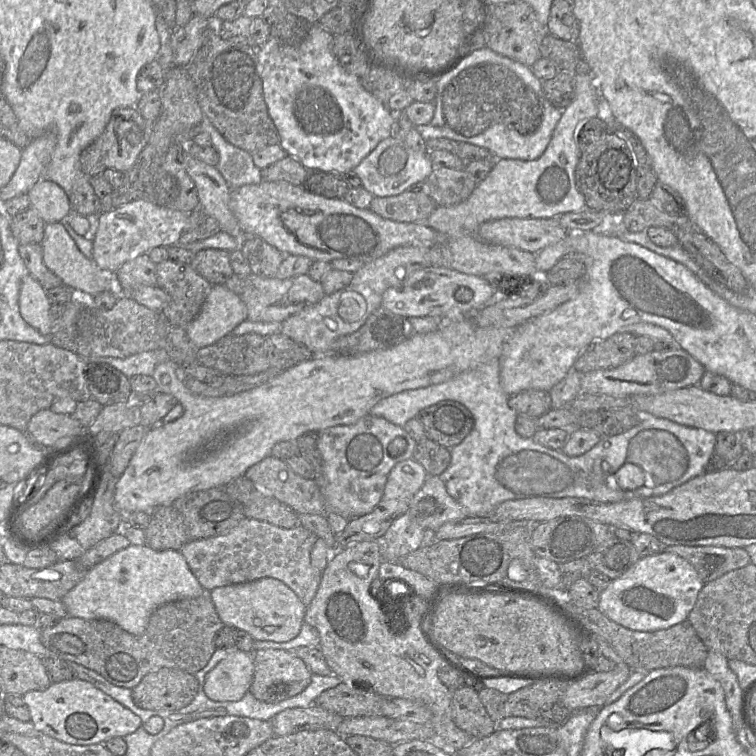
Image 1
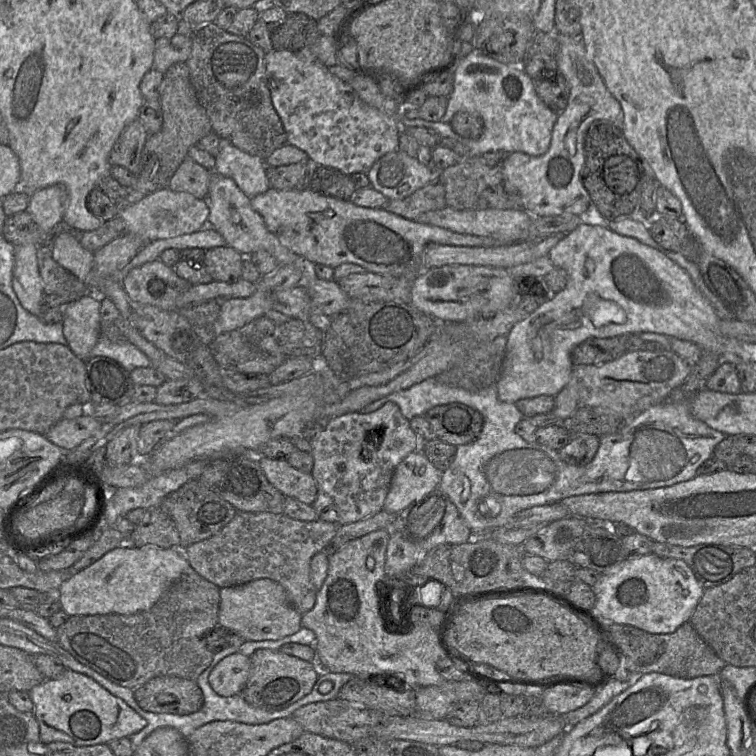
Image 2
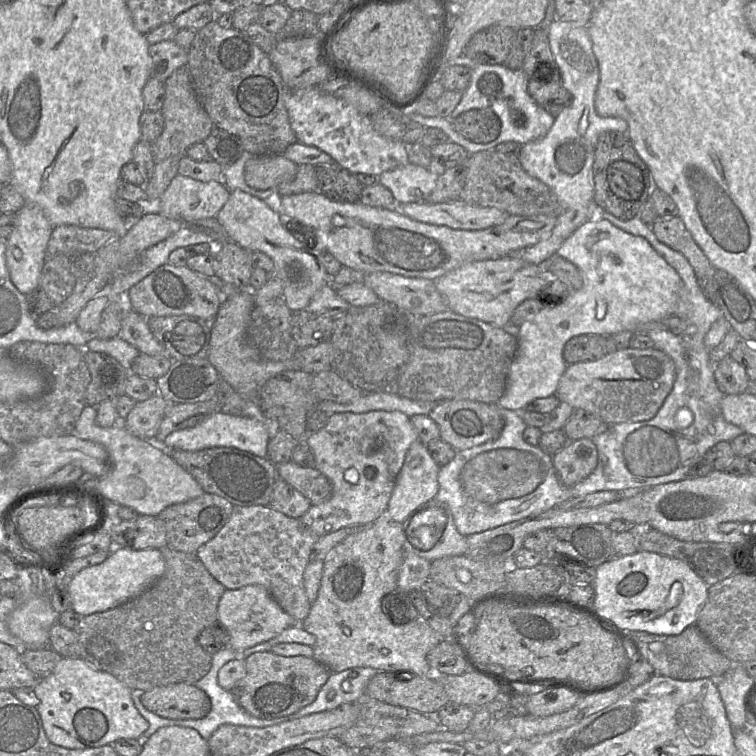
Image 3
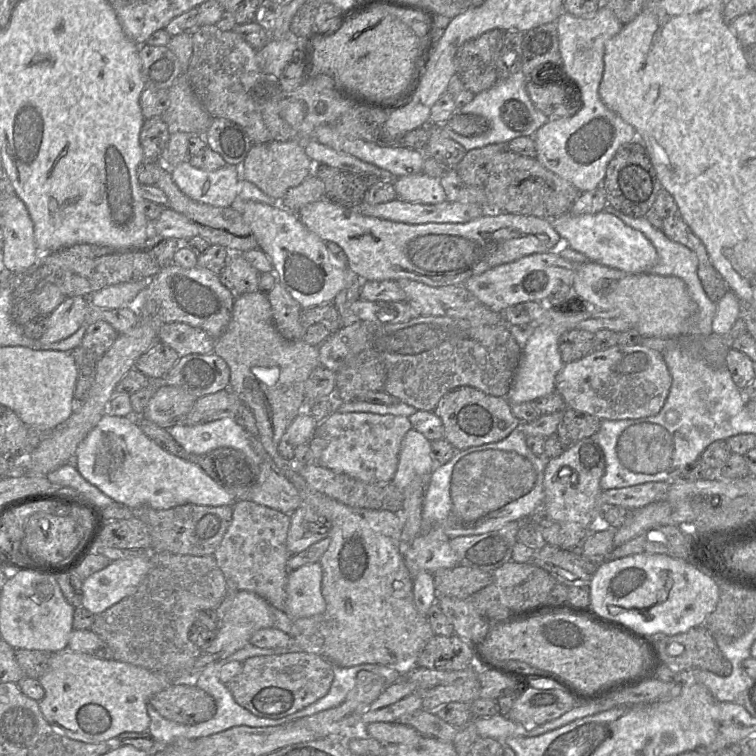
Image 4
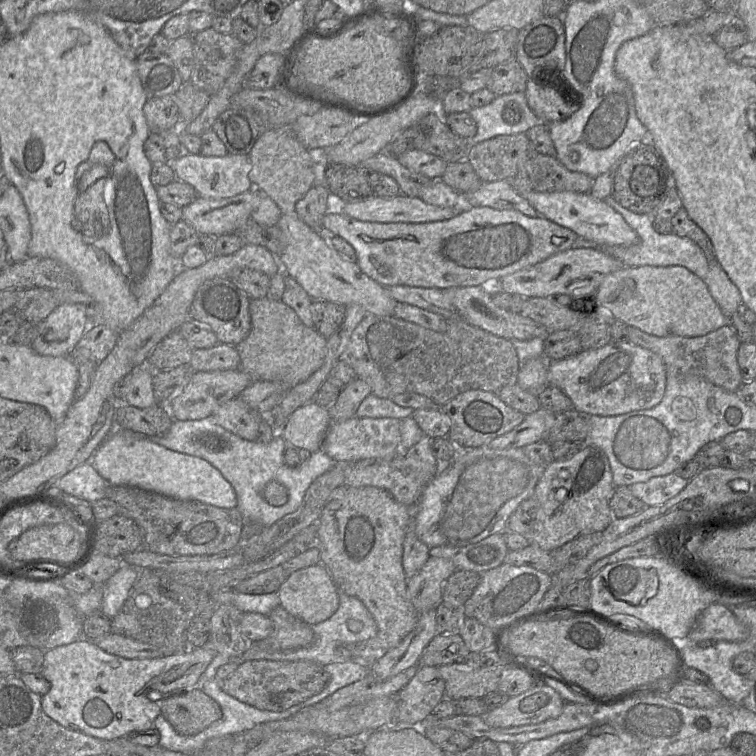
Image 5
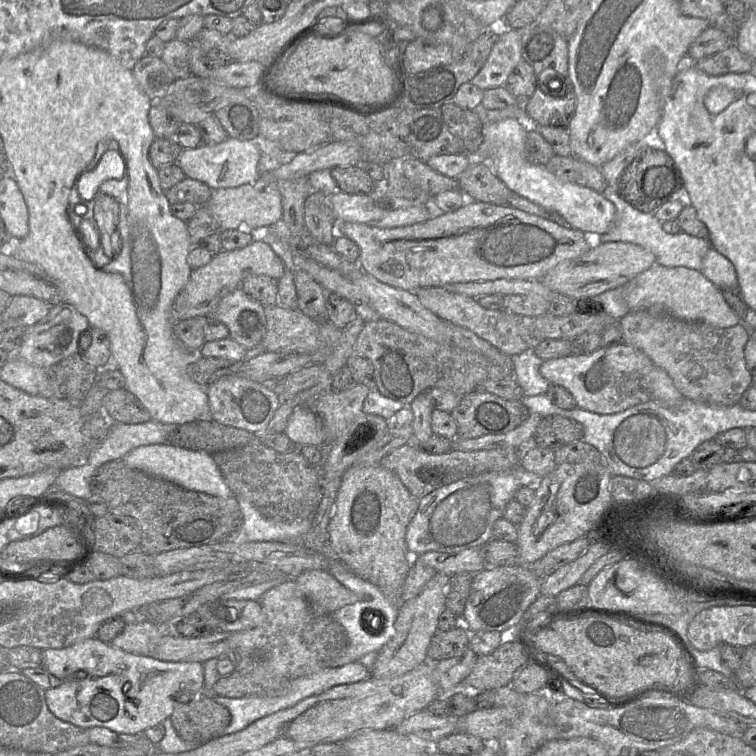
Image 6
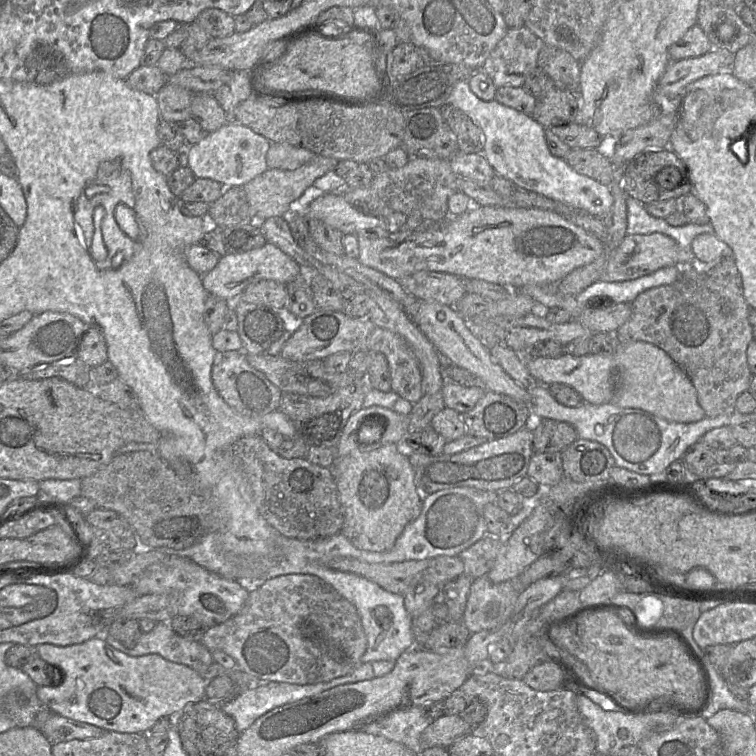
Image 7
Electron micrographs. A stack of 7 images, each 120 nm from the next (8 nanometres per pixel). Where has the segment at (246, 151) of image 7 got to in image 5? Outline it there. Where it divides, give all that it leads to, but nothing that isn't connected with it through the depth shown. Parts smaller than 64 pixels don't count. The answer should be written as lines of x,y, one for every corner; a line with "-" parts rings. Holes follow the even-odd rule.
183,152
171,165
174,169
176,179
193,186
198,197
213,199
228,198
253,188
248,177
252,168
249,154
233,155
228,153
223,157
206,157
200,153
188,154

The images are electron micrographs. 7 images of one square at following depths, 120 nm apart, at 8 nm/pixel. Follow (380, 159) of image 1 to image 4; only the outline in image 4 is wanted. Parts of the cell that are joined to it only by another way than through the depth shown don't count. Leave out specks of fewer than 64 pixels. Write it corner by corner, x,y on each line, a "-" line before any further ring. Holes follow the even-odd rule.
423,172
396,177
393,186
398,198
411,203
438,204
447,199
440,179

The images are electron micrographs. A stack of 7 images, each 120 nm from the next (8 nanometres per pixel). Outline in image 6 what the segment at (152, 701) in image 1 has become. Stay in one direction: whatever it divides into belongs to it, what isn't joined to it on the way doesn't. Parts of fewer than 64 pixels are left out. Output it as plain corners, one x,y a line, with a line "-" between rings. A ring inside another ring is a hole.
201,692
189,702
177,702
175,699
170,720
180,738
203,745
223,735
231,714
214,700
210,692

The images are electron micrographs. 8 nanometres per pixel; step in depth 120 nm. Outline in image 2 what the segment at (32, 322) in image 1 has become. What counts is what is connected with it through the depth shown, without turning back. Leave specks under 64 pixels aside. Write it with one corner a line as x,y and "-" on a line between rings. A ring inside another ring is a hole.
36,244
16,246
13,270
13,290
29,313
41,317
44,285
37,262

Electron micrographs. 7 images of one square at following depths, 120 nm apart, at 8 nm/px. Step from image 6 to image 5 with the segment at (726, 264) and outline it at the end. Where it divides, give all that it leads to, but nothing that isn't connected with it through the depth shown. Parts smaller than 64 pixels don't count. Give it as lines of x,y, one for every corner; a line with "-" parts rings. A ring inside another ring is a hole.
715,258
713,262
708,264
709,264
709,268
708,268
708,273
705,283
709,289
712,298
717,303
724,316
726,318
729,318
729,323
730,323
730,317
737,310
741,310
742,308
744,308
740,292
738,288
735,286
735,284
729,279
725,271
717,263

